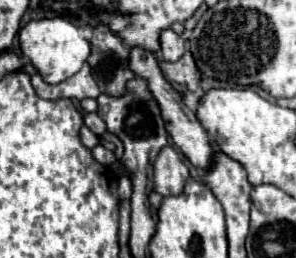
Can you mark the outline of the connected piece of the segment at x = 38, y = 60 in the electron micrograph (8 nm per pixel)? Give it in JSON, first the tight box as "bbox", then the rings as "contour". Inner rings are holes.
{"bbox":[20,16,90,84],"contour":[[[64,16],[54,18],[38,18],[30,20],[20,32],[20,50],[26,58],[30,58],[36,72],[44,78],[48,84],[58,84],[70,76],[74,76],[90,56],[90,42],[80,34],[80,28],[72,24]]]}

